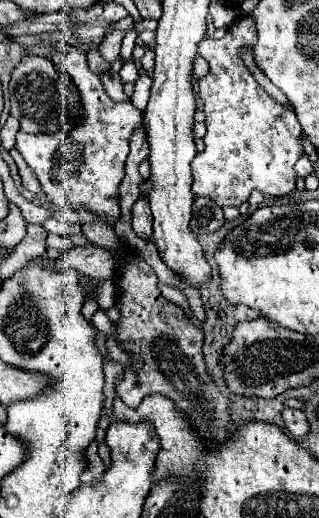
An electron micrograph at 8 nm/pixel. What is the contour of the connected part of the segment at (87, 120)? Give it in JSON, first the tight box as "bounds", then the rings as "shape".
{"bounds":[16,40,142,220],"shape":[[[50,40],[52,60],[74,80],[80,92],[80,120],[68,134],[26,134],[18,132],[16,150],[38,176],[44,194],[56,208],[76,210],[78,206],[98,212],[108,220],[118,220],[118,184],[124,176],[124,162],[130,152],[130,138],[142,126],[142,112],[132,102],[114,102],[100,78],[90,70],[86,52]]]}

